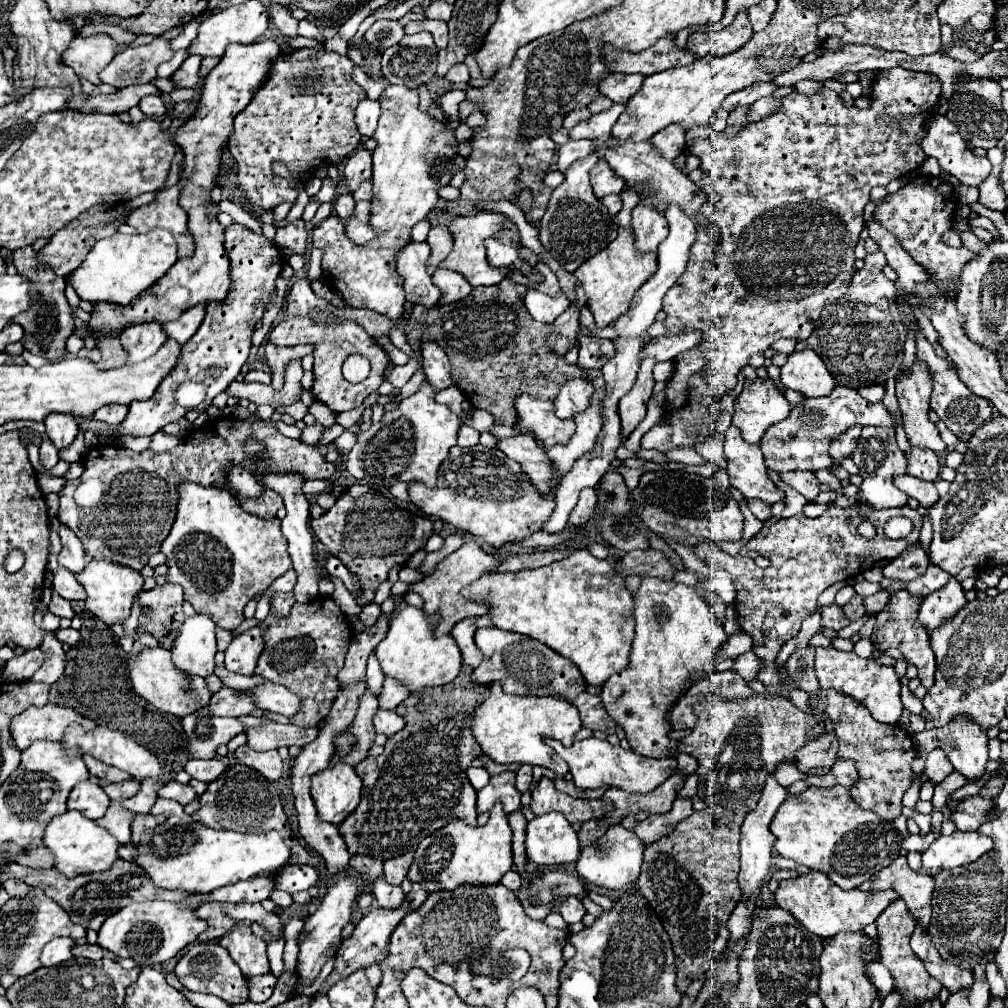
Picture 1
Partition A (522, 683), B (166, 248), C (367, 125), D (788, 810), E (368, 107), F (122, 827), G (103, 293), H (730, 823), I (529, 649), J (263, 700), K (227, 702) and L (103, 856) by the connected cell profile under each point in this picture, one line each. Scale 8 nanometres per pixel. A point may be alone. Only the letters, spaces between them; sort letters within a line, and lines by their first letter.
A I
B G
C E
D
F
H
J
K
L

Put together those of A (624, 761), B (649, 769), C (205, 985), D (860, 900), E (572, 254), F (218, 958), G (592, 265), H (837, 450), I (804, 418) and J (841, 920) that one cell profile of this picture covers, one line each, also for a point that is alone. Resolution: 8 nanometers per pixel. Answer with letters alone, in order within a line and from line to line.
A B
C F
D J
E
G
H
I

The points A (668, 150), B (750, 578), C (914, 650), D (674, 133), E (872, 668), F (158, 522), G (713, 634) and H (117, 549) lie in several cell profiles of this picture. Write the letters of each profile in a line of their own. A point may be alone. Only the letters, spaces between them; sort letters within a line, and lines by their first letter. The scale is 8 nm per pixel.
A D
B
C
E
F H
G

